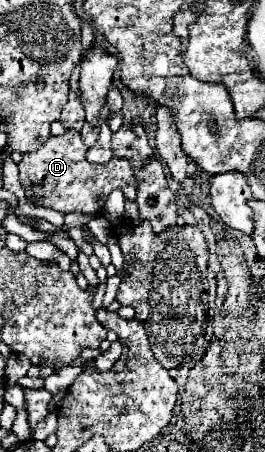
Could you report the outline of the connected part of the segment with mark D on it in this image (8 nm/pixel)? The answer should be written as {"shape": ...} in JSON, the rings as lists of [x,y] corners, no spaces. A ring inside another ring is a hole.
{"shape":[[[68,130],[62,136],[50,136],[38,150],[22,154],[22,160],[18,164],[20,170],[20,184],[26,190],[26,200],[32,202],[34,194],[30,192],[30,186],[38,184],[42,186],[42,206],[58,210],[62,214],[68,212],[84,212],[84,214],[98,214],[102,212],[108,196],[116,188],[124,188],[126,184],[132,184],[136,188],[136,178],[132,174],[132,166],[126,158],[112,158],[108,164],[90,164],[86,160],[86,146],[76,130]]]}

